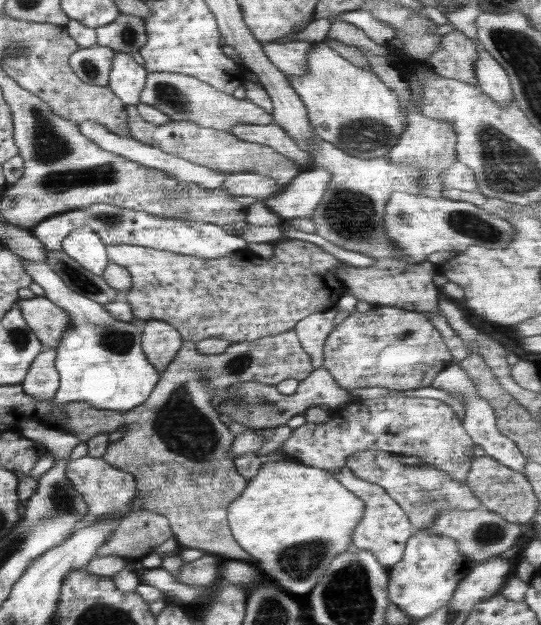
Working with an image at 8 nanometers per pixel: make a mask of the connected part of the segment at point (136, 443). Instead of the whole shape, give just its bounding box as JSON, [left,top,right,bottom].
[63,329,313,561]

